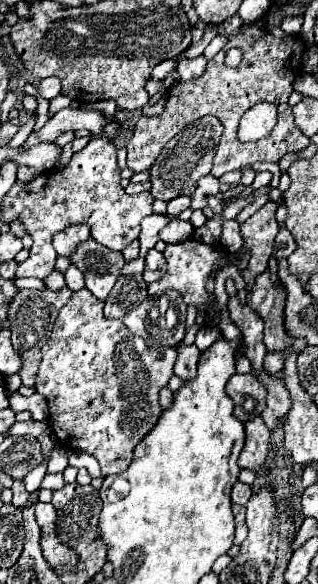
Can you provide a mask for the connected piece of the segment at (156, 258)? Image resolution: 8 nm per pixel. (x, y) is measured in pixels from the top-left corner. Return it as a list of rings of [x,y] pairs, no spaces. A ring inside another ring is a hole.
[[[151,248],[151,250],[147,252],[147,256],[145,256],[145,266],[147,266],[147,270],[151,272],[151,276],[143,276],[143,280],[145,280],[147,284],[159,280],[159,276],[163,276],[165,270],[167,270],[167,268],[165,268],[165,258],[163,258],[163,254],[157,252],[155,248]]]

